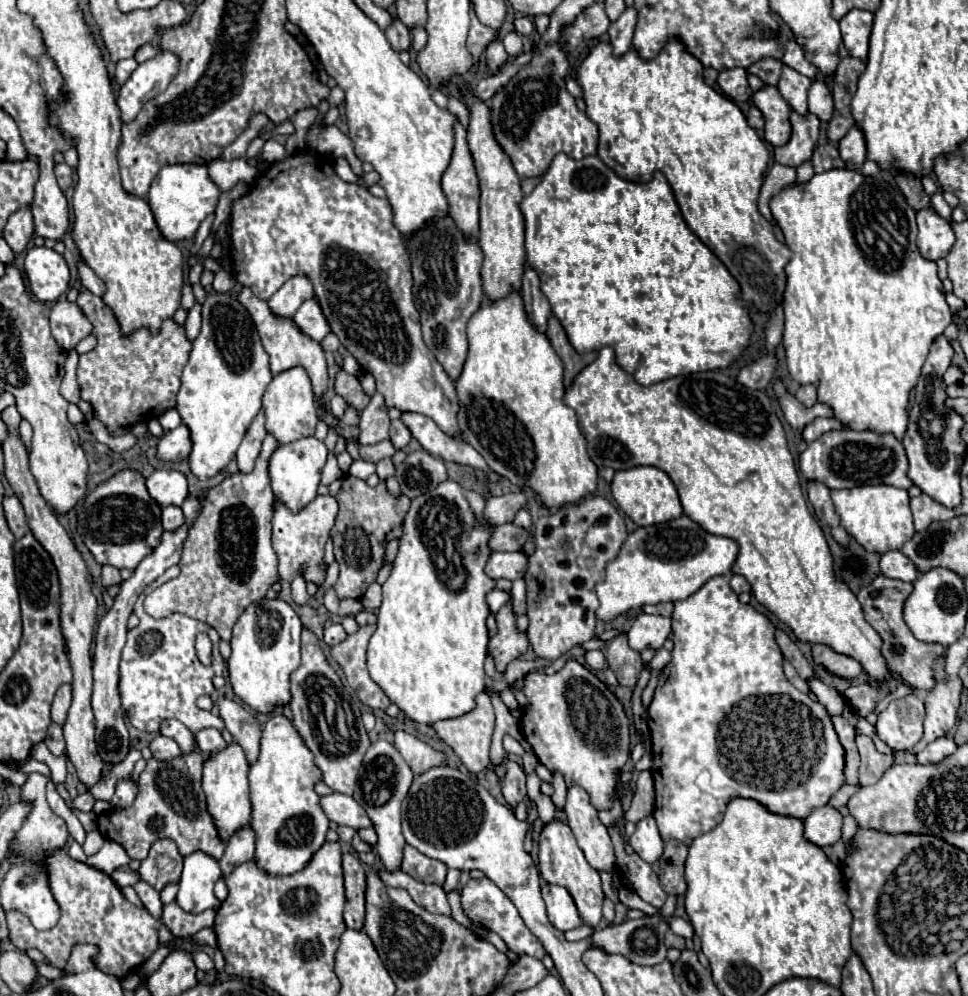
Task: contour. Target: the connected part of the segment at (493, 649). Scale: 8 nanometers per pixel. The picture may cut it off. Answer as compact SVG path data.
M511 604L503 606L497 612L497 634L489 640L489 652L495 658L495 668L503 672L507 664L519 658L527 650L527 636L525 632L517 632L515 628L515 614L511 612Z

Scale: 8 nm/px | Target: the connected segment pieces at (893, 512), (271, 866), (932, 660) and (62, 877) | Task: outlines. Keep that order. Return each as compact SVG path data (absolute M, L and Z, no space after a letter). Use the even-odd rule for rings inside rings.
M869 484L869 486L855 486L845 490L831 490L831 500L835 504L835 512L841 518L843 528L859 540L869 552L889 552L899 550L913 534L913 520L911 520L911 506L909 494L903 488L887 486L887 484Z
M273 714L263 724L261 752L249 770L251 804L253 816L251 826L257 836L255 862L271 874L291 874L303 868L307 860L317 852L329 828L329 818L325 816L315 792L315 784L323 780L321 768L315 764L313 752L307 748L299 736L293 722L283 714Z
M879 574L871 588L861 588L861 592L857 594L857 600L861 602L863 608L863 616L865 620L871 624L871 628L879 634L879 638L883 640L881 644L881 654L889 666L889 670L897 672L903 682L907 682L909 686L913 686L919 694L931 692L939 682L947 682L947 672L945 672L945 654L947 648L943 644L931 644L931 642L921 642L913 636L913 632L909 630L909 626L903 620L903 602L905 598L911 594L913 584L911 582L901 582L901 580L893 580L887 578L883 574Z
M57 848L49 856L45 856L41 860L41 864L47 870L53 898L61 908L61 918L59 918L57 926L41 932L31 926L31 920L23 912L9 910L7 912L9 940L21 952L25 952L29 948L41 950L45 954L45 958L57 968L63 968L73 944L89 942L89 944L97 944L101 948L101 952L97 956L99 970L123 980L129 972L135 972L139 966L143 966L151 958L151 954L157 950L157 946L159 946L157 932L161 926L167 926L173 932L173 936L189 936L189 934L199 932L201 928L213 926L215 910L205 910L201 914L189 914L189 912L181 910L181 906L175 900L171 904L163 904L161 918L151 916L151 912L147 908L133 906L121 894L121 890L109 878L109 874L105 874L89 864L69 858L67 852L61 848Z

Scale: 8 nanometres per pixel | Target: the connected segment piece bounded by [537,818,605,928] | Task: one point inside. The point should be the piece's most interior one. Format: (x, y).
(561, 861)

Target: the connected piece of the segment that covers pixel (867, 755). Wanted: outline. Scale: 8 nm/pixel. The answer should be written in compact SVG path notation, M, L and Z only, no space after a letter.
M857 734L857 748L861 754L861 768L859 768L859 784L869 786L875 784L893 764L895 764L895 754L881 754L873 740L865 734Z

